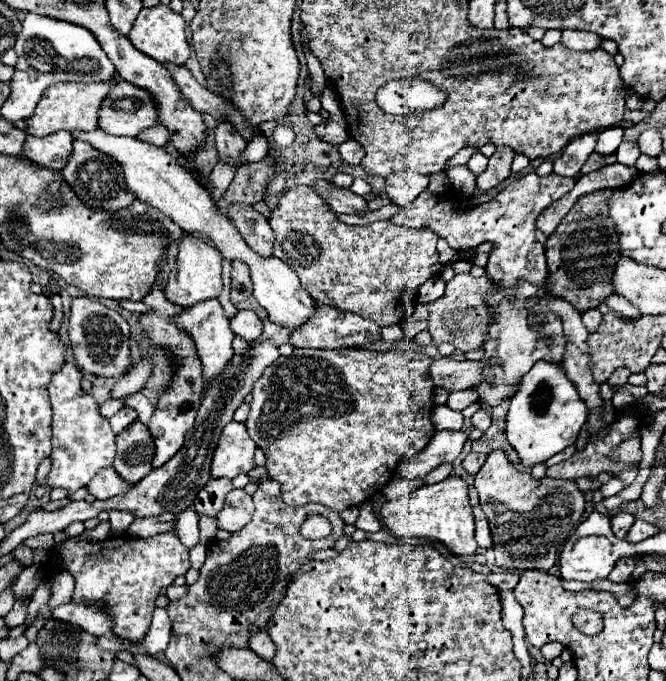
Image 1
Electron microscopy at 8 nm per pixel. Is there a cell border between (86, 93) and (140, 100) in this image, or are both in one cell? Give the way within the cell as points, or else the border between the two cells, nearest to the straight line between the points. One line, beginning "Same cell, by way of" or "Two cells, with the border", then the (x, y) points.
Two cells, with the border (98, 127), (97, 118), (100, 105), (103, 103), (104, 97), (109, 93), (109, 90), (118, 83), (118, 79)

